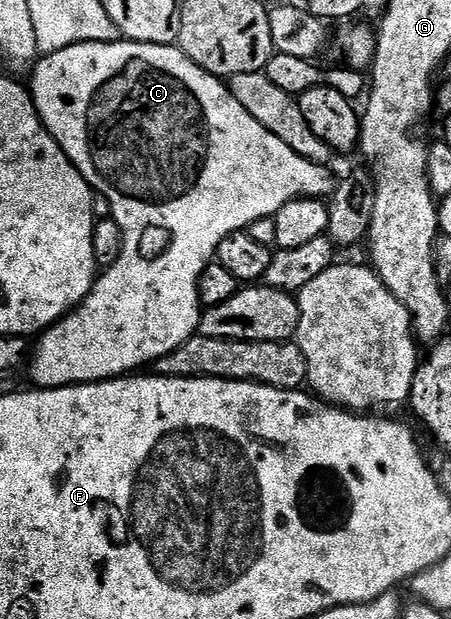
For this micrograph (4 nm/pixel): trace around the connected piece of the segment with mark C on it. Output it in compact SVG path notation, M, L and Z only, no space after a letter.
M123 38L106 42L86 42L85 44L71 44L57 52L49 52L41 55L35 61L32 72L32 84L30 91L32 101L36 107L40 121L44 129L52 135L62 146L62 150L70 158L70 162L84 175L84 180L97 192L106 195L112 207L111 219L118 222L118 226L124 231L124 246L118 262L114 266L103 269L97 275L96 285L79 308L63 316L58 323L44 329L40 340L40 353L33 355L32 380L37 389L42 388L66 388L70 384L95 384L102 380L114 380L121 376L135 373L143 364L155 365L163 356L169 356L178 346L182 346L191 336L197 335L202 305L200 302L200 276L206 270L206 266L213 263L216 251L226 238L235 232L248 229L258 218L267 216L275 217L286 202L301 198L328 198L336 191L337 177L332 177L332 168L323 164L315 164L290 150L282 138L274 138L258 118L254 118L234 98L234 94L228 90L228 85L221 77L212 76L202 66L198 66L180 49L179 46L170 44L143 44Z

